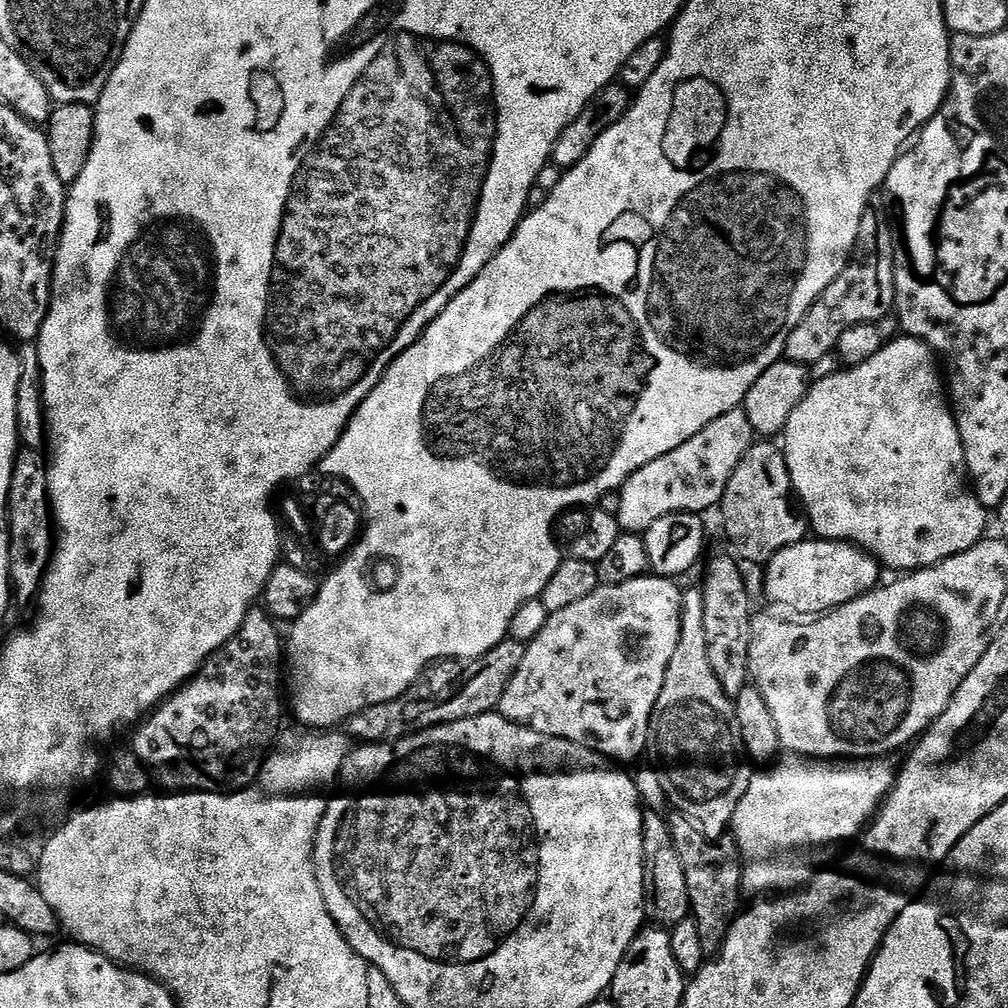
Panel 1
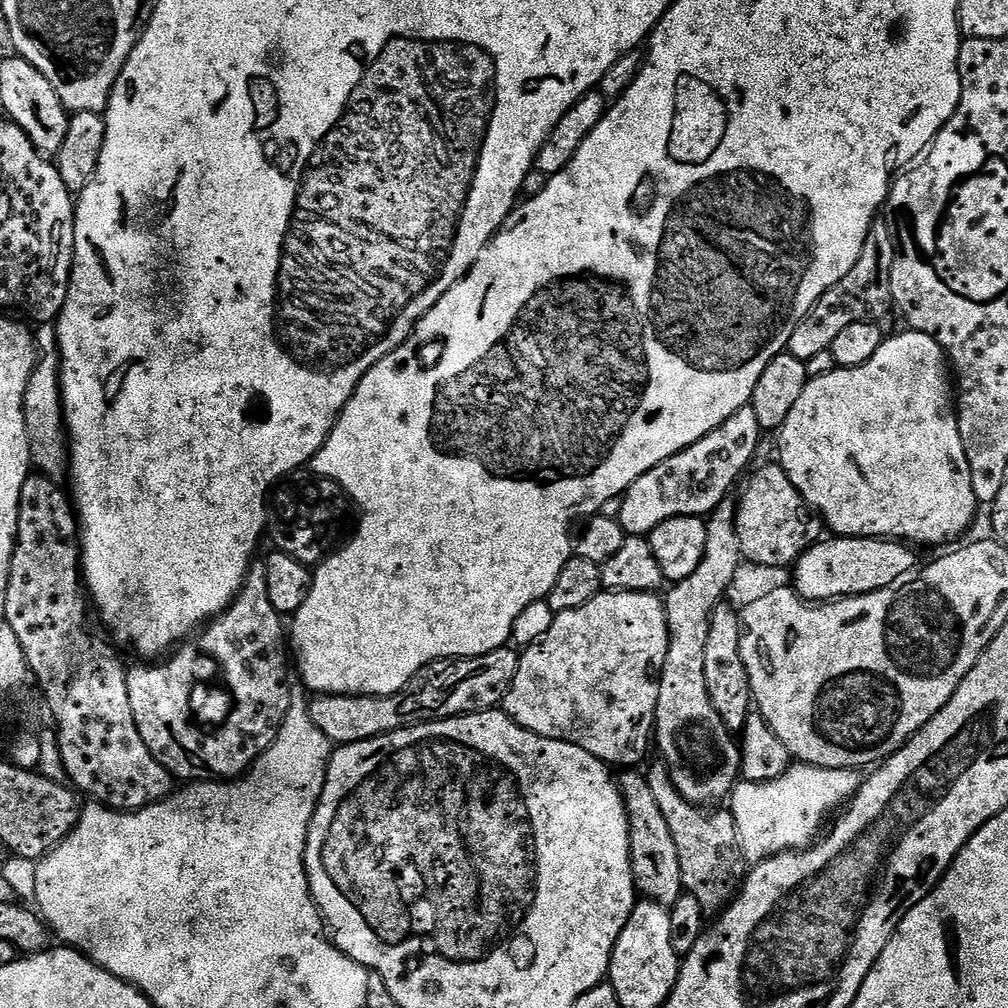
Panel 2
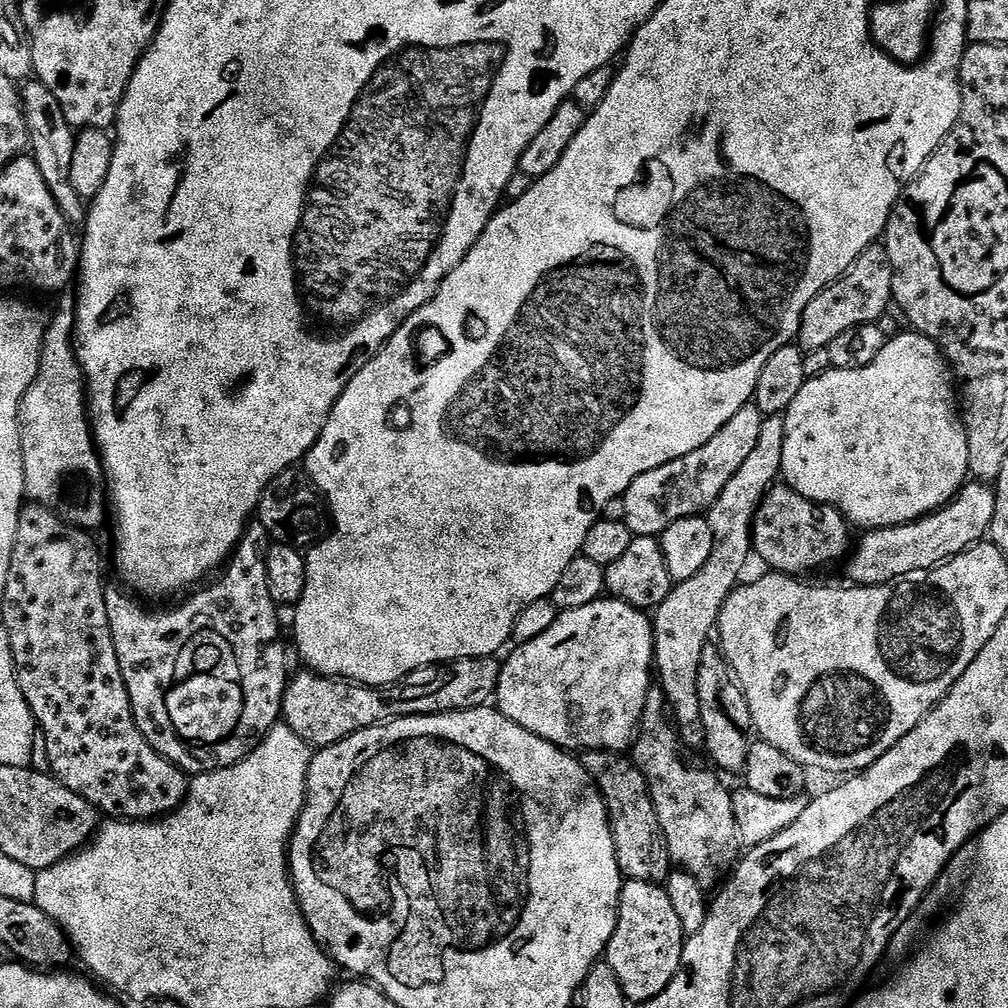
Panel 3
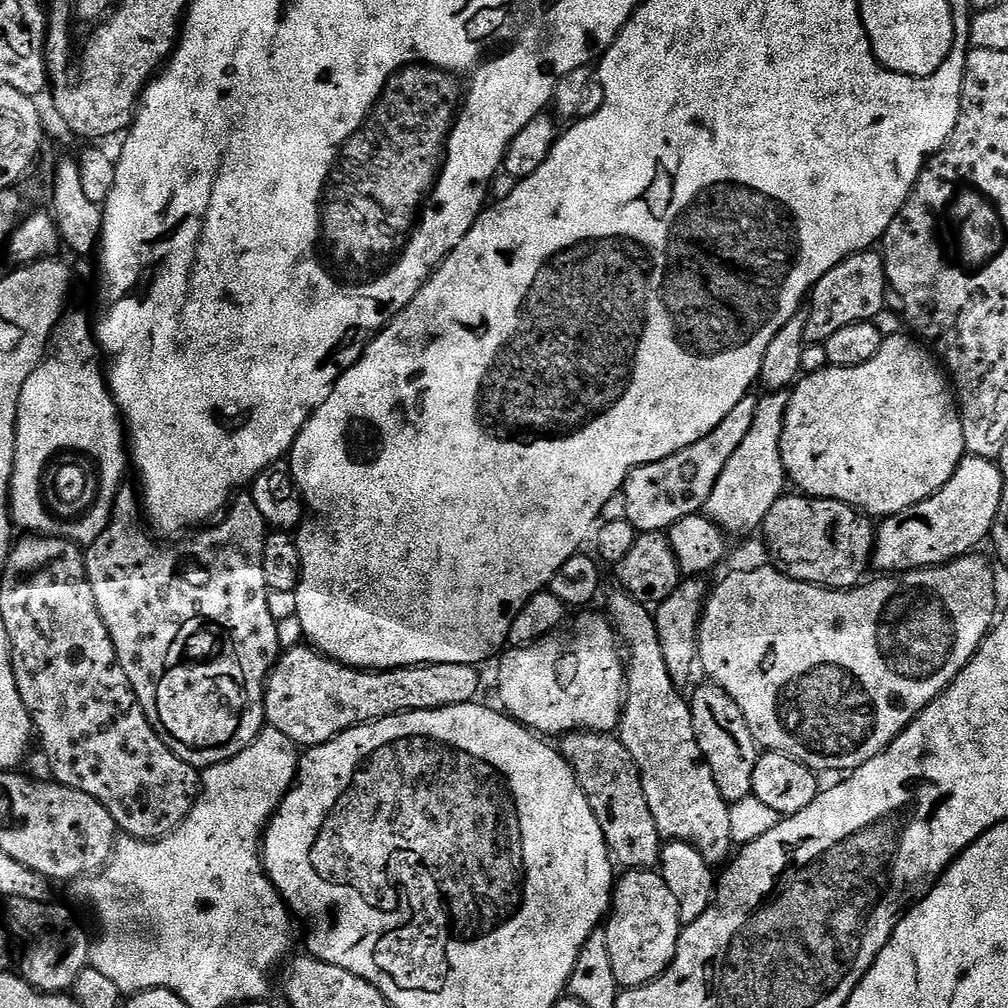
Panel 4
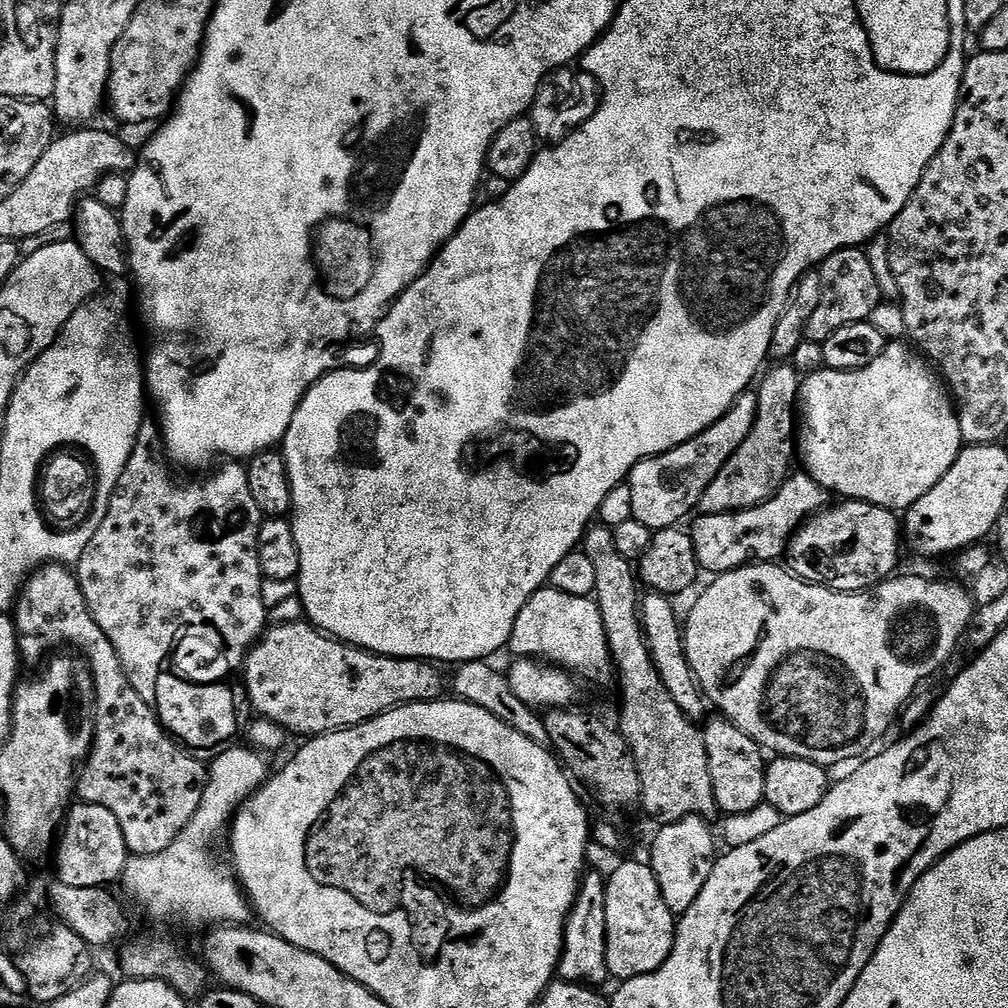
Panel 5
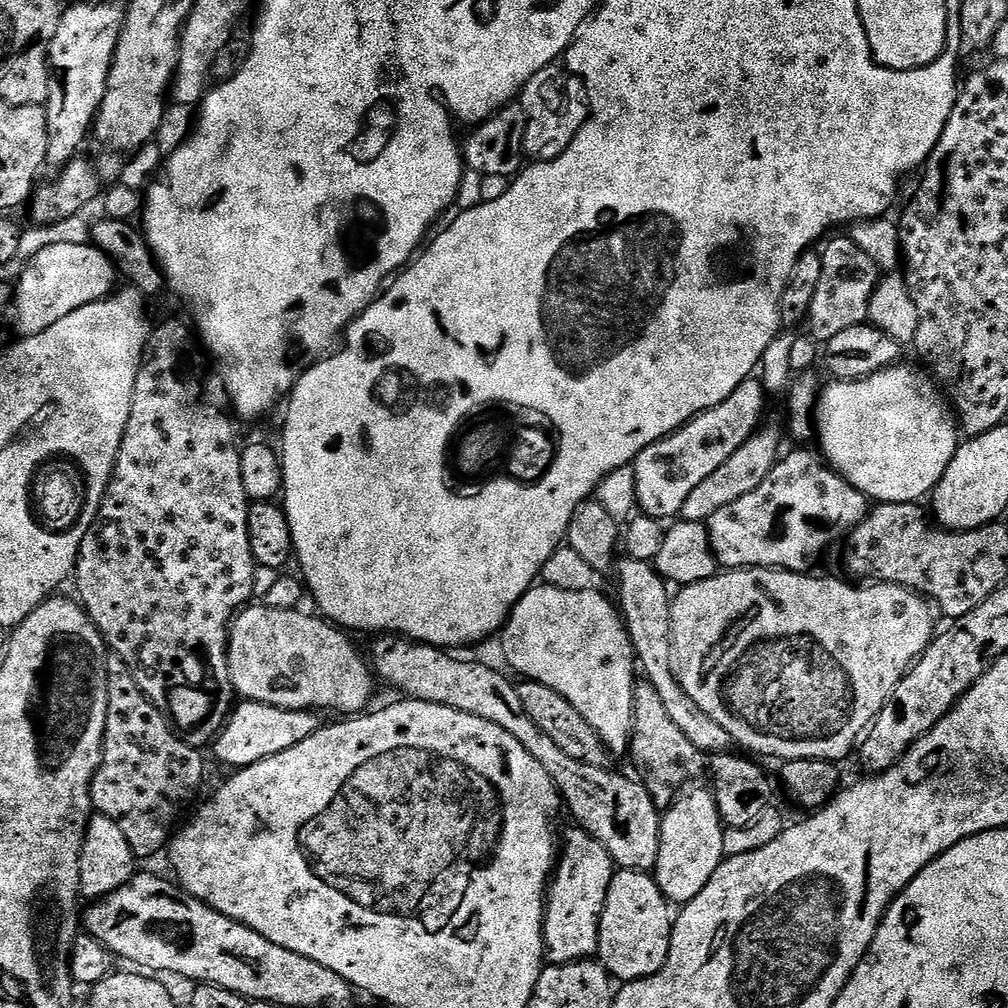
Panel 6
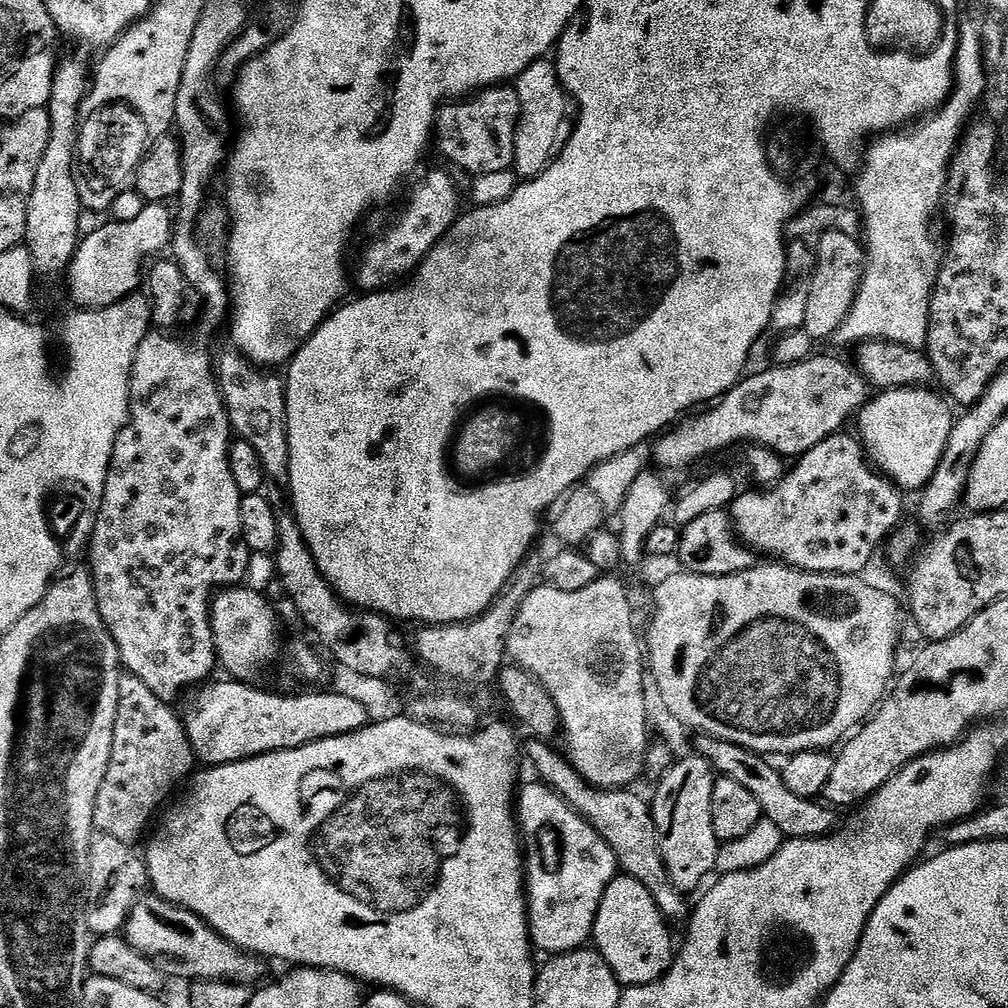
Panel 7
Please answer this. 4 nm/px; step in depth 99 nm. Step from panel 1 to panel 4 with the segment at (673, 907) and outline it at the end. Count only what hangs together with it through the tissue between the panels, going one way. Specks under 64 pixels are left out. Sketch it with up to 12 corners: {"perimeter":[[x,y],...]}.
{"perimeter":[[566,732],[558,751],[624,870],[662,841],[619,735]]}

